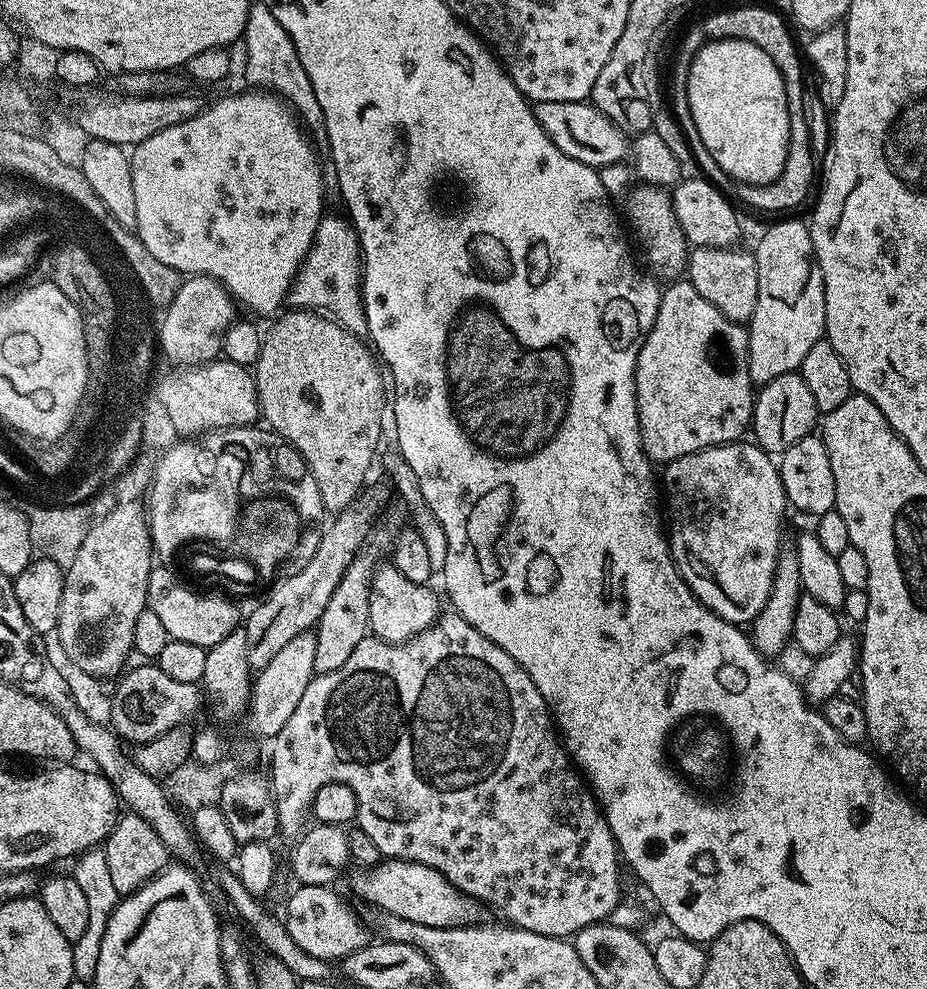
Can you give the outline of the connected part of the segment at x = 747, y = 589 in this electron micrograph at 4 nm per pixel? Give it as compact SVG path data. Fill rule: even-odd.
M733 442L731 444L719 444L713 448L703 448L694 454L686 454L682 458L672 460L668 464L663 465L662 468L662 472L664 472L664 480L662 476L662 492L663 495L664 492L668 495L666 512L667 515L668 512L672 515L672 528L670 524L666 535L672 560L676 564L676 570L686 582L686 586L690 586L690 590L700 600L701 604L705 604L710 611L721 616L723 620L727 620L728 623L737 626L751 625L752 621L755 620L762 610L762 606L766 606L766 598L770 598L770 586L774 586L774 570L782 551L780 539L784 536L784 515L790 512L790 505L784 493L777 461L769 453L765 452L759 444L755 442L744 443Z

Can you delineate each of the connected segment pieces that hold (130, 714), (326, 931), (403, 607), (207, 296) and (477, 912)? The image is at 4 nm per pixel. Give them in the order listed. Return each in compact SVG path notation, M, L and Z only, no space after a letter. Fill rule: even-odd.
M140 662L137 668L131 668L119 677L120 685L111 697L110 724L121 741L133 740L136 746L147 744L155 736L189 723L188 719L200 708L201 689L197 685L174 682L174 678L168 677L154 662Z
M305 884L295 890L297 892L288 900L288 913L283 913L282 919L288 935L303 951L324 961L340 962L369 943L370 936L363 919L348 909L347 902L338 893L332 892L336 890Z
M391 562L385 568L377 567L372 573L372 593L370 594L370 618L368 626L371 635L388 644L405 644L420 632L424 632L431 624L435 624L441 615L440 600L422 584L410 582L408 578L398 574Z
M208 276L187 277L163 310L164 317L160 324L158 320L158 348L176 366L208 364L217 359L224 347L226 330L238 316L238 308L232 297L220 283Z
M381 859L374 868L357 867L356 873L349 878L348 884L352 892L363 903L398 914L398 918L406 918L410 922L422 922L422 926L438 926L439 928L457 928L467 924L479 924L485 919L485 905L475 901L465 892L460 892L430 866L422 866L409 860Z

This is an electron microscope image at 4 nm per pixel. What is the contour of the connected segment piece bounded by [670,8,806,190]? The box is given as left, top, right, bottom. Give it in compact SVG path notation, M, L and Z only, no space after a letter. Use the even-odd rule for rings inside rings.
M724 8L721 12L712 12L705 20L698 21L681 38L680 45L676 48L676 65L672 68L672 80L676 85L672 88L670 111L680 123L681 130L684 131L684 137L690 146L692 157L696 160L697 169L721 190L727 189L730 181L728 176L720 176L720 172L716 172L718 162L714 162L714 158L710 158L710 150L706 150L706 146L702 146L702 142L698 138L698 130L690 118L690 106L686 98L686 86L683 83L684 79L688 77L688 67L692 61L693 54L703 44L708 43L710 40L726 40L729 38L754 42L754 46L762 46L762 50L766 50L766 54L770 54L770 58L774 58L774 66L778 66L778 74L782 74L782 82L786 86L786 106L790 110L790 122L802 124L802 117L806 115L806 109L804 109L804 84L800 81L802 56L798 51L798 44L796 48L791 34L788 33L787 26L784 25L783 18L778 13L771 12L768 8Z

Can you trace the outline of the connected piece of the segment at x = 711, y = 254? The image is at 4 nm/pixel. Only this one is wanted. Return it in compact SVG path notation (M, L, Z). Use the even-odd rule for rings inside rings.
M740 246L730 248L692 248L686 261L686 279L726 318L730 318L736 324L747 325L754 314L754 306L758 306L758 266L755 255L751 251L743 252Z

